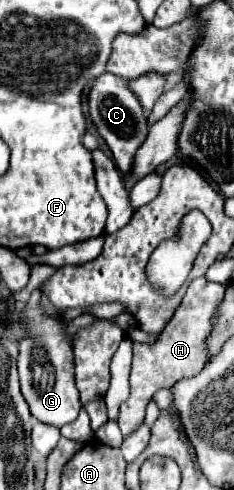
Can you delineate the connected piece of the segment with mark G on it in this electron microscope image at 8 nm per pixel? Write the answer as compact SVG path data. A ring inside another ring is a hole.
M34 290L26 306L26 316L30 320L30 338L24 338L20 342L20 356L18 356L20 386L22 386L22 396L26 398L30 414L34 418L42 424L62 428L64 424L74 422L80 410L78 390L74 386L74 356L70 344L64 338L62 324L48 316L42 316L38 302L40 302L40 290Z

